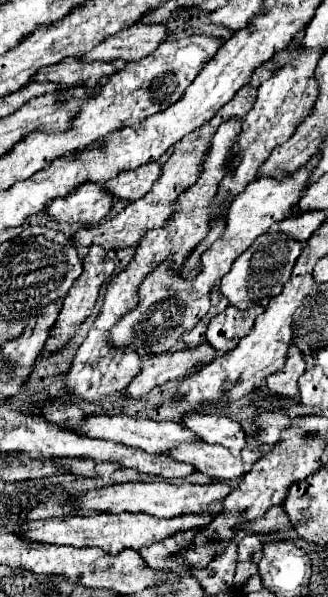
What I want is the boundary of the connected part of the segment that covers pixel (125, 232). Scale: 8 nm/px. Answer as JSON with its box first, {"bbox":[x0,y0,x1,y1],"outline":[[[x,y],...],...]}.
{"bbox":[73,63,279,249],"outline":[[[265,63],[263,67],[259,67],[259,69],[253,73],[249,85],[241,87],[241,89],[237,91],[237,95],[235,95],[227,105],[223,105],[213,119],[209,119],[209,121],[207,121],[203,127],[199,127],[197,131],[185,135],[185,137],[175,145],[175,151],[171,153],[171,157],[169,157],[169,159],[165,161],[165,165],[161,167],[159,179],[155,181],[153,189],[151,189],[143,199],[137,199],[137,201],[129,203],[121,213],[117,213],[117,215],[115,215],[113,219],[109,219],[109,221],[103,221],[101,225],[79,229],[79,231],[73,235],[73,245],[75,245],[75,247],[101,245],[103,249],[121,249],[121,247],[129,247],[129,245],[137,247],[137,243],[141,241],[141,237],[143,237],[149,229],[155,229],[155,227],[159,227],[159,225],[165,225],[165,221],[171,217],[171,213],[173,213],[173,209],[175,209],[173,203],[175,203],[177,195],[183,193],[183,189],[187,189],[189,185],[193,185],[193,183],[197,181],[197,175],[199,175],[199,171],[201,171],[201,161],[203,161],[203,157],[205,157],[205,153],[207,153],[207,149],[209,149],[209,141],[211,141],[213,133],[217,131],[217,127],[219,127],[223,121],[227,121],[229,117],[235,117],[235,115],[243,117],[243,115],[251,109],[251,105],[253,105],[253,101],[255,101],[257,87],[259,87],[265,79],[269,79],[277,67],[279,67],[279,65],[275,65],[275,63]]]}

